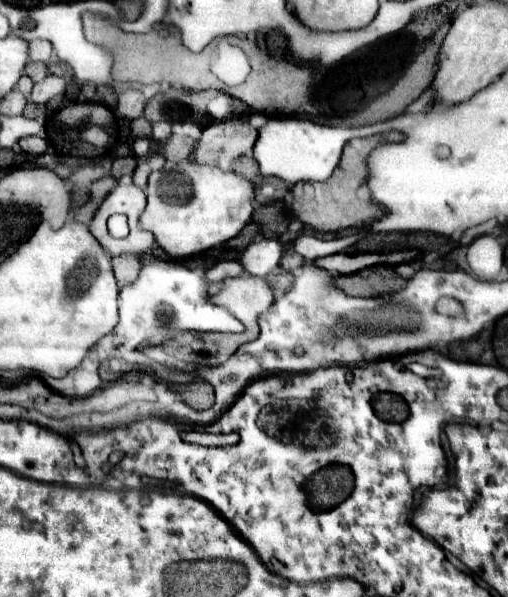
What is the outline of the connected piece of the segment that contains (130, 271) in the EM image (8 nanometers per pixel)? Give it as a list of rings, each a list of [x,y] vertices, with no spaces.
[[[115,256],[113,258],[113,272],[115,272],[119,286],[131,284],[137,278],[139,268],[141,268],[141,262],[137,256]]]

